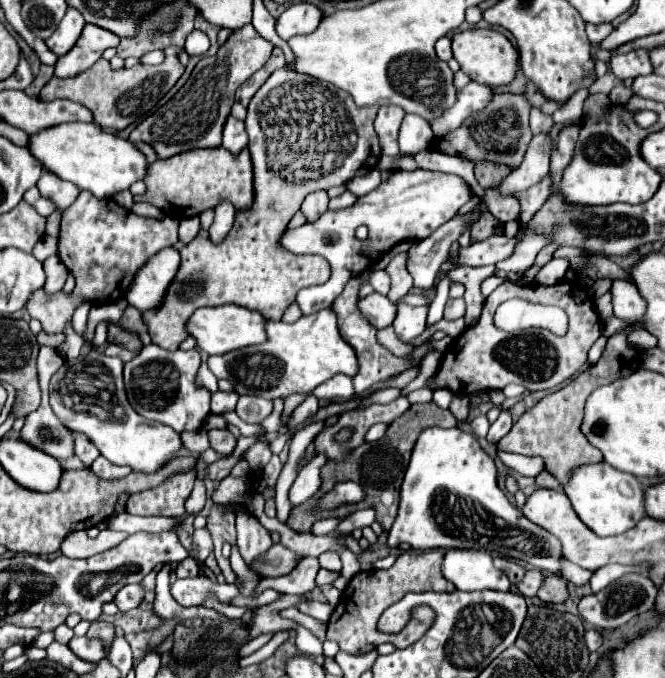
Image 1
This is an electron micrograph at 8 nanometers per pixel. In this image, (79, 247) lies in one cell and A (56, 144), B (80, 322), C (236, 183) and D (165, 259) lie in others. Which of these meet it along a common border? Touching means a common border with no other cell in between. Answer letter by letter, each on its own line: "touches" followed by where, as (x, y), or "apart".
A: touches (95, 195)
B: touches (77, 308)
C: touches (172, 216)
D: touches (143, 265)

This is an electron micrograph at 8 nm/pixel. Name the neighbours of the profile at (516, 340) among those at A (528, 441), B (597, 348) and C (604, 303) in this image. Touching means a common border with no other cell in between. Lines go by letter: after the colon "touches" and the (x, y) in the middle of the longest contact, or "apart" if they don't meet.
A: touches (582, 370)
B: touches (589, 349)
C: touches (596, 311)

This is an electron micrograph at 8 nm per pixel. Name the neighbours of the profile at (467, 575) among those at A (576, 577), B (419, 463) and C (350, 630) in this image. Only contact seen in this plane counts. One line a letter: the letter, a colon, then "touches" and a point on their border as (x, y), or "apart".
A: apart
B: touches (471, 548)
C: touches (443, 573)

